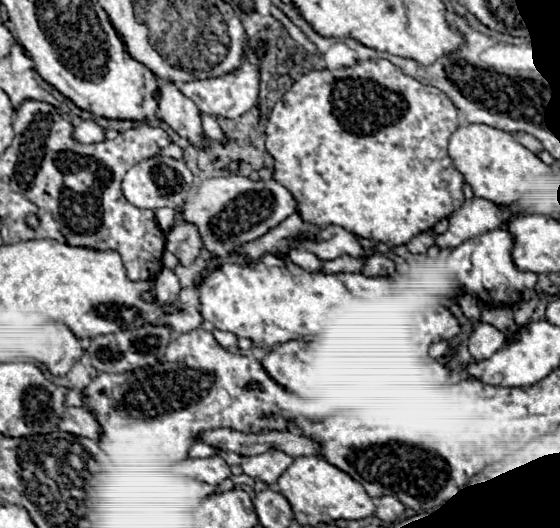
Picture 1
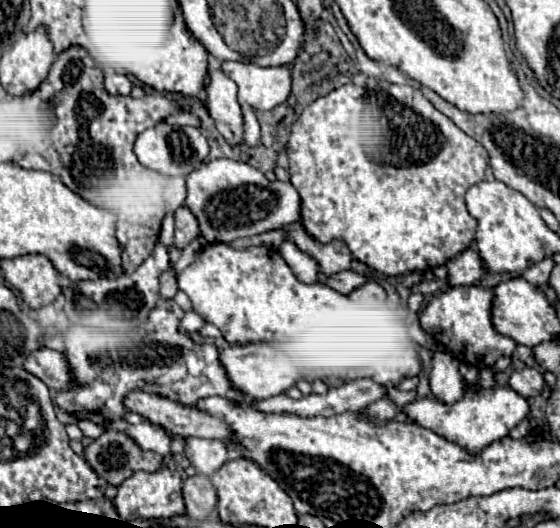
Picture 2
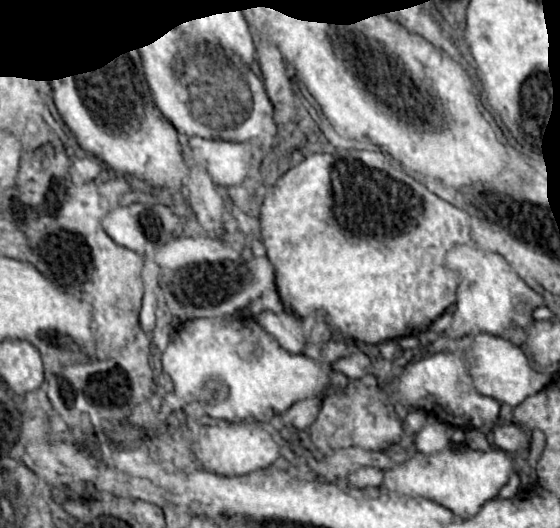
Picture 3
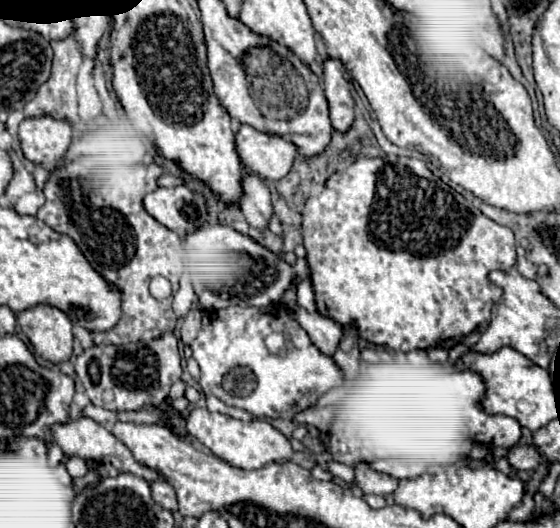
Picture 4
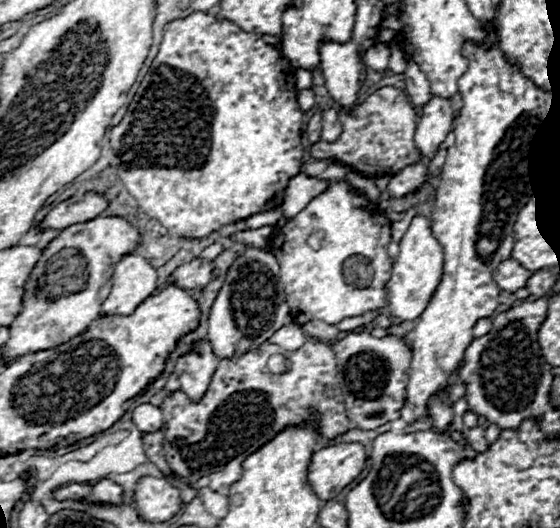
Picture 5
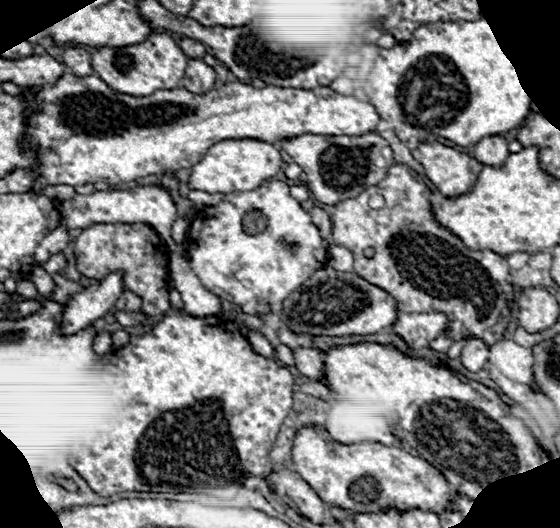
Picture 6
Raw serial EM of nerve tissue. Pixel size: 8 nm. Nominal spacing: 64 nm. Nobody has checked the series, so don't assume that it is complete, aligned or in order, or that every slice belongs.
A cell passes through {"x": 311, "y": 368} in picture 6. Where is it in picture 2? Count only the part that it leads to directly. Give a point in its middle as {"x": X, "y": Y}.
{"x": 222, "y": 97}

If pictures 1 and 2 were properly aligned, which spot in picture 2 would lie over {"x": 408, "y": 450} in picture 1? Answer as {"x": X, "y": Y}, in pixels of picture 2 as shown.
{"x": 346, "y": 475}

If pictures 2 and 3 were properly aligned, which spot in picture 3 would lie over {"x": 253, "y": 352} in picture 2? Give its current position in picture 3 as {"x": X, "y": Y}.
{"x": 239, "y": 427}

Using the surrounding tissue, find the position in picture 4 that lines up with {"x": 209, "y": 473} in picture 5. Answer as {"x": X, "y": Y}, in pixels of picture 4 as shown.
{"x": 62, "y": 203}

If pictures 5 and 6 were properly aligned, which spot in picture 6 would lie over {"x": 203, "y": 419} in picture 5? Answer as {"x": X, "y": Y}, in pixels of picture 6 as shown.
{"x": 450, "y": 306}

